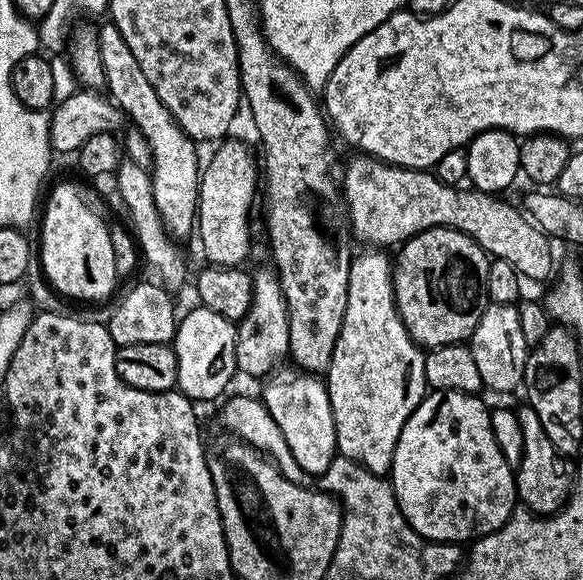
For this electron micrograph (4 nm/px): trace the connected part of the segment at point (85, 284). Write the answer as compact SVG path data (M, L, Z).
M57 185L49 193L45 222L41 225L39 260L50 285L78 303L101 303L119 284L115 271L115 251L111 251L111 235L105 222L85 205L84 196L73 185Z

